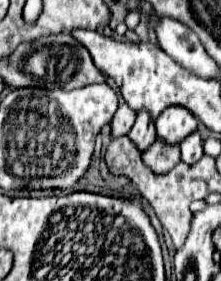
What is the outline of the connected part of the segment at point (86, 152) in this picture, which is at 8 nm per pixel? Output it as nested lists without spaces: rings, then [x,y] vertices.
[[[106,82],[90,84],[90,86],[84,86],[84,88],[70,90],[70,92],[50,90],[48,96],[58,100],[62,114],[68,118],[70,126],[74,126],[74,130],[76,130],[76,154],[74,154],[74,162],[70,164],[70,168],[66,172],[70,172],[74,180],[78,180],[82,176],[82,172],[88,168],[88,160],[90,160],[92,150],[94,150],[96,134],[100,132],[100,128],[104,124],[108,124],[112,120],[116,108],[118,108],[118,96],[116,96],[116,92]]]

